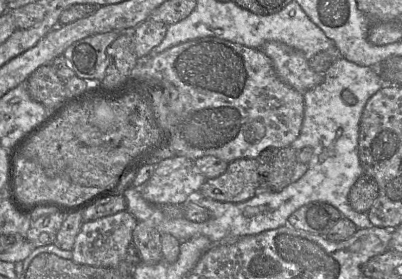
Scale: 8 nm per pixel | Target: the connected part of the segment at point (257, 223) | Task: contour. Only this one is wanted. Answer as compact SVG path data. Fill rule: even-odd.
M342 57L334 61L323 73L321 84L306 91L304 97L304 118L299 136L290 146L301 150L312 147L313 154L308 163L307 172L297 181L278 192L258 191L252 198L240 202L220 202L200 194L191 199L210 212L210 218L201 223L186 218L166 217L158 205L147 202L140 189L128 187L122 196L127 209L138 222L155 228L160 234L170 234L180 242L194 237L206 236L211 241L223 238L241 238L266 230L272 230L287 224L288 217L298 208L312 202L328 203L339 210L344 218L352 221L358 229L372 227L366 212L357 212L349 204L351 187L363 174L358 155L360 120L368 99L384 86L384 79L375 67L358 65ZM348 90L355 97L355 103L346 104L341 92Z

